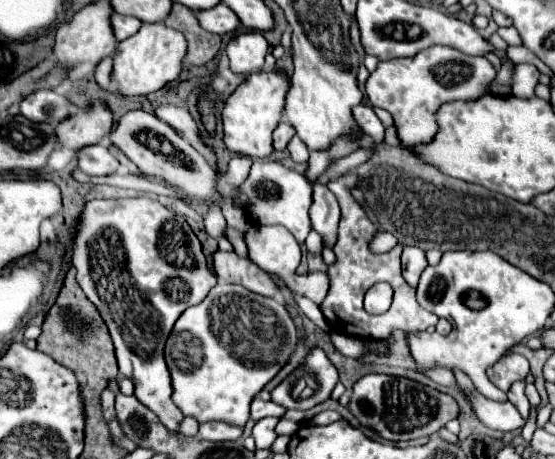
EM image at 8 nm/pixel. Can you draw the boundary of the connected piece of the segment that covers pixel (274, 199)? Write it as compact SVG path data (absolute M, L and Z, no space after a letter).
M253 161L249 177L241 185L245 189L245 195L249 201L253 201L253 213L249 213L249 219L259 225L283 225L291 231L291 235L297 239L297 243L305 243L309 231L311 231L311 221L309 221L309 205L311 205L311 193L313 193L313 183L281 163L273 161Z

